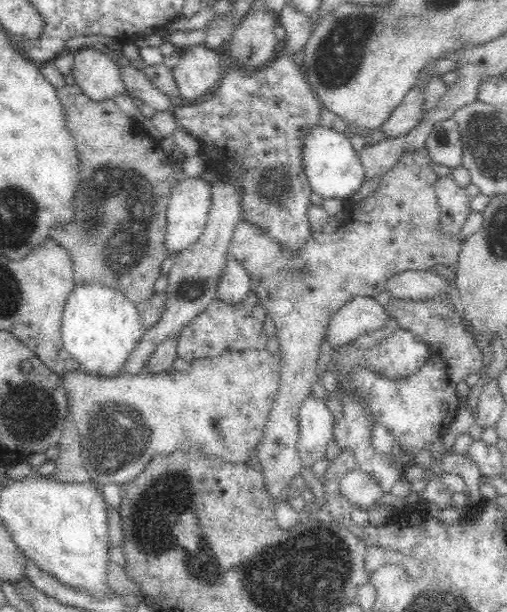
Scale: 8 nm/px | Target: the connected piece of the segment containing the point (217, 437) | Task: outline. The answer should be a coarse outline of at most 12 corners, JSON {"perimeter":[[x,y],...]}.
{"perimeter":[[282,353],[62,376],[95,485],[251,465]]}

